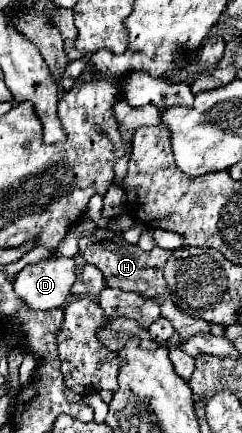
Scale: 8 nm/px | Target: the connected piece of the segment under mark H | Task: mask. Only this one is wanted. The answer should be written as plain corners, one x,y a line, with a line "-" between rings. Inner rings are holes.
97,228
97,232
91,238
83,238
79,242
79,252
83,254
83,258
87,258
89,264
95,264
105,274
107,286
121,288
125,292
141,294
145,298
151,298
155,304
159,304
161,306
161,318
167,318
173,324
173,328
181,336
181,340
187,340
199,332
211,332
209,322
203,322
201,318
191,318
189,314
183,314
171,302
171,292
167,290
167,284
163,278
163,264
169,260
171,252
159,250
158,246
145,252
135,244
127,244
121,238
121,234
115,234
113,230
105,230
105,228
-
149,268
157,268
157,270
149,270

